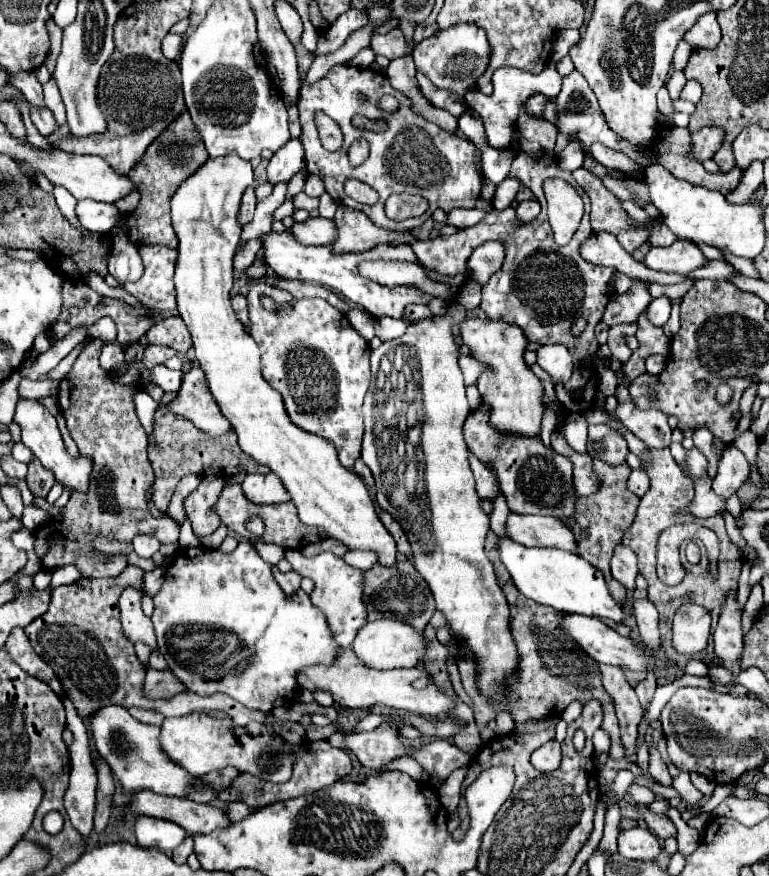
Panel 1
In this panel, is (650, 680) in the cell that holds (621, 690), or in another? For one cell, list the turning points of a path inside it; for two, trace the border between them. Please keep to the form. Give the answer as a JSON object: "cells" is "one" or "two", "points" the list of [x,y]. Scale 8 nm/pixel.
{"cells":"two","points":[[635,689],[641,707],[645,711]]}

